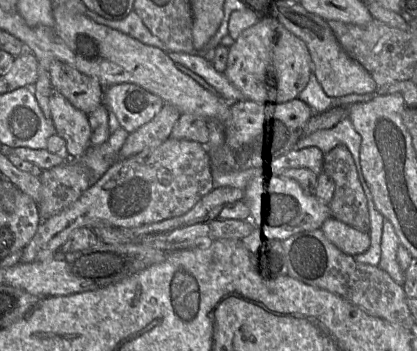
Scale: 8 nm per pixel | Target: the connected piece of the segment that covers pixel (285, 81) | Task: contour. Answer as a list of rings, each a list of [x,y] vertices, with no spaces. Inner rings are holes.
[[[262,16],[255,24],[244,29],[228,50],[227,67],[223,74],[248,101],[281,103],[296,99],[308,85],[313,72],[313,62],[307,44],[274,16]]]

